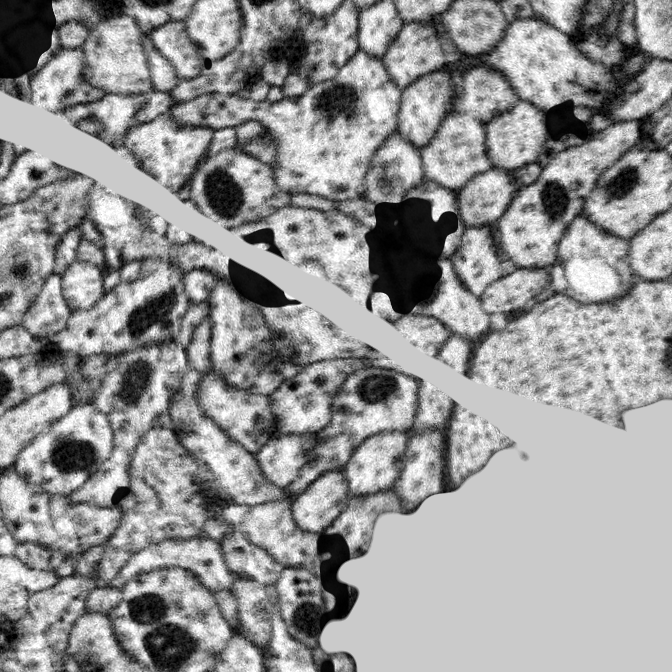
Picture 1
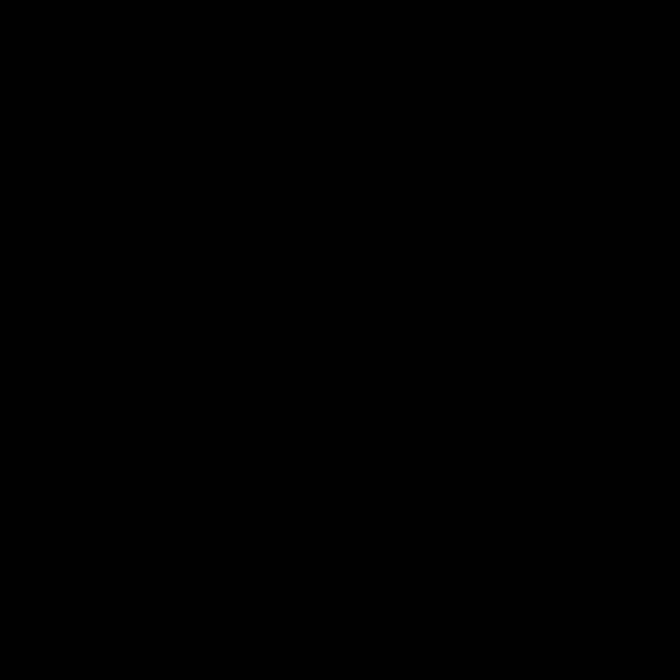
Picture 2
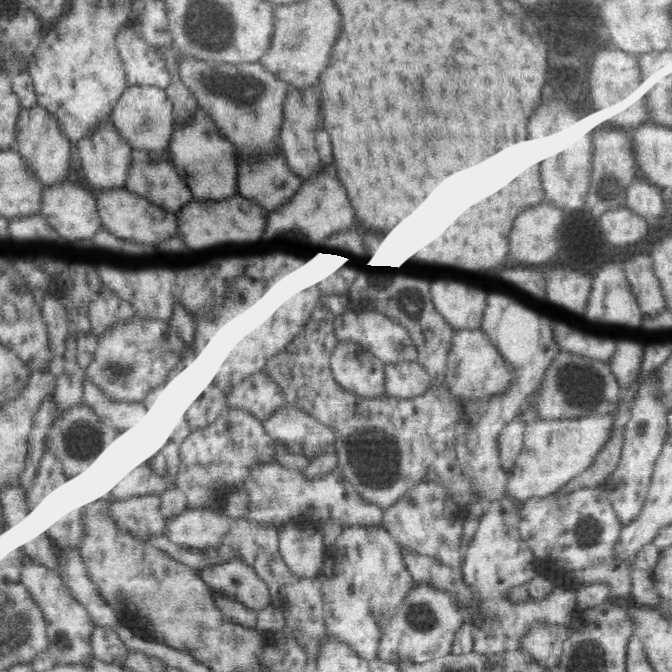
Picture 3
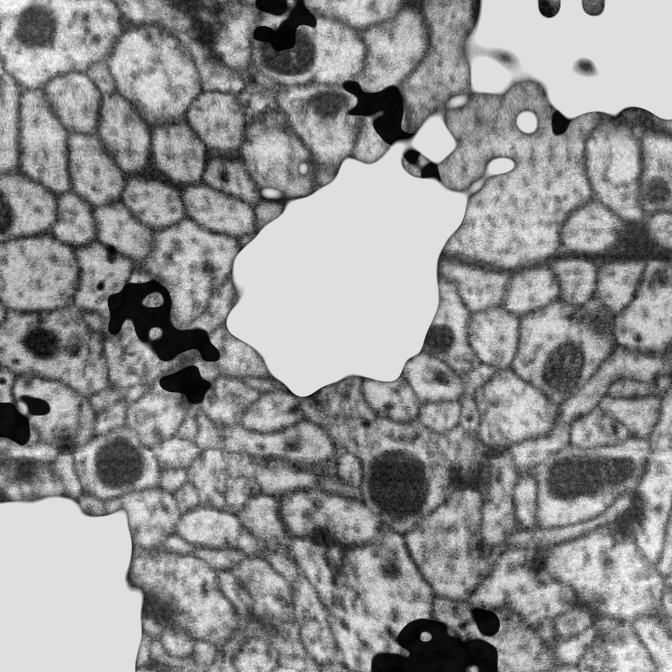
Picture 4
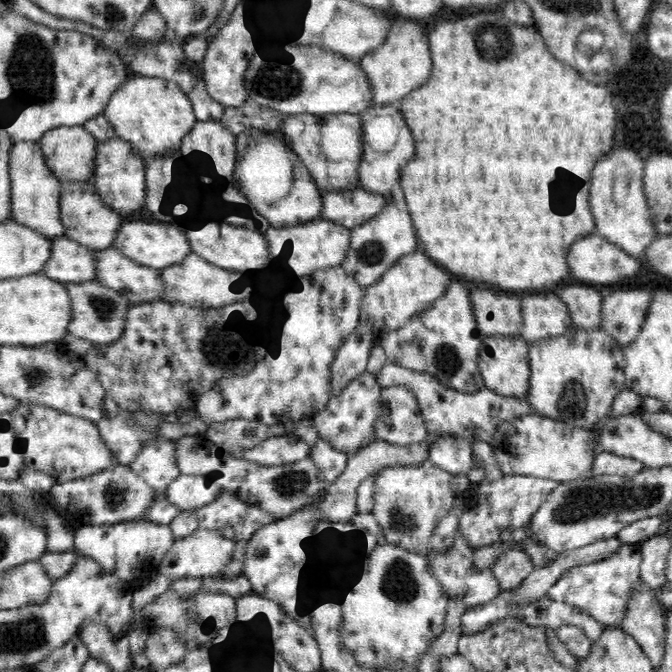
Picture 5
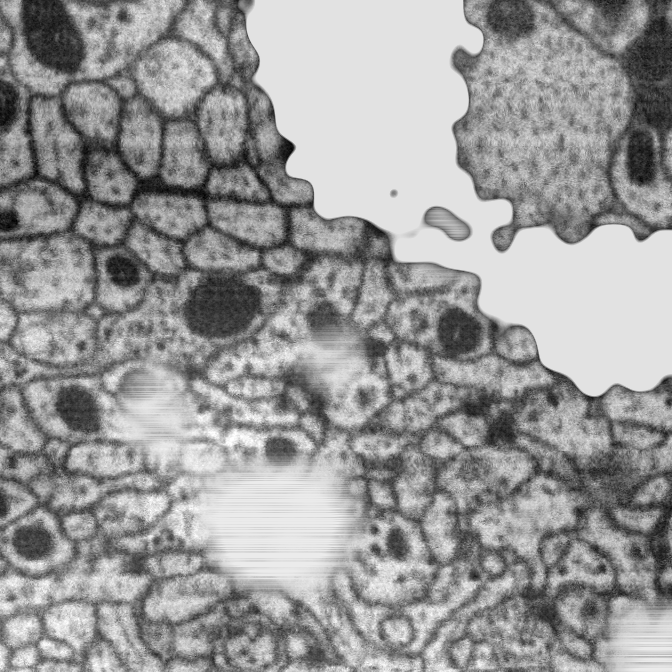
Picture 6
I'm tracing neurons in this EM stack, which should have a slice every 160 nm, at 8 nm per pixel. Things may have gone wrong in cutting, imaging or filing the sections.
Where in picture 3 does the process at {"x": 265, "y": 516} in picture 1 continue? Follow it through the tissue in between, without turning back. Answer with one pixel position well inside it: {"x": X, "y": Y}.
{"x": 518, "y": 318}

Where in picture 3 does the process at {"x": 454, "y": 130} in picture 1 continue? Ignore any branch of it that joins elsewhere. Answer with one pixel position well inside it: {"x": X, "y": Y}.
{"x": 161, "y": 183}

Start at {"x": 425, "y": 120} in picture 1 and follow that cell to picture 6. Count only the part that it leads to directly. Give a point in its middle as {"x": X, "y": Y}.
{"x": 265, "y": 225}

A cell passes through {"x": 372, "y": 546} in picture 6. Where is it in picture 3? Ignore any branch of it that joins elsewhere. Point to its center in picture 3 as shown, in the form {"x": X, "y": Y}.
{"x": 366, "y": 579}

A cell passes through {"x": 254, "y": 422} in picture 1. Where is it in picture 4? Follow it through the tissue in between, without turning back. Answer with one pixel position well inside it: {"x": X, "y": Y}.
{"x": 388, "y": 392}

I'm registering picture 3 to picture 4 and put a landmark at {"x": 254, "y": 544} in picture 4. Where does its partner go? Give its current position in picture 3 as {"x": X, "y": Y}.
{"x": 241, "y": 542}

